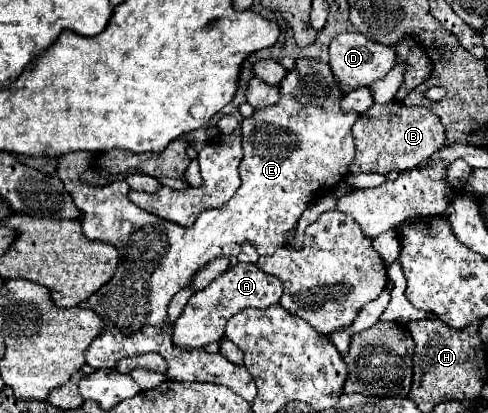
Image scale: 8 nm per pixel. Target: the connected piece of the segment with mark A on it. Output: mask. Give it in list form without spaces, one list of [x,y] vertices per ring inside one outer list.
[[[237,263],[235,267],[229,267],[225,273],[221,273],[215,281],[211,281],[205,289],[197,291],[189,299],[181,317],[175,321],[173,339],[177,345],[189,347],[189,349],[219,341],[225,333],[225,323],[229,317],[233,317],[235,313],[247,307],[263,309],[273,303],[279,303],[281,293],[283,293],[283,283],[275,275],[261,271],[253,263]]]

